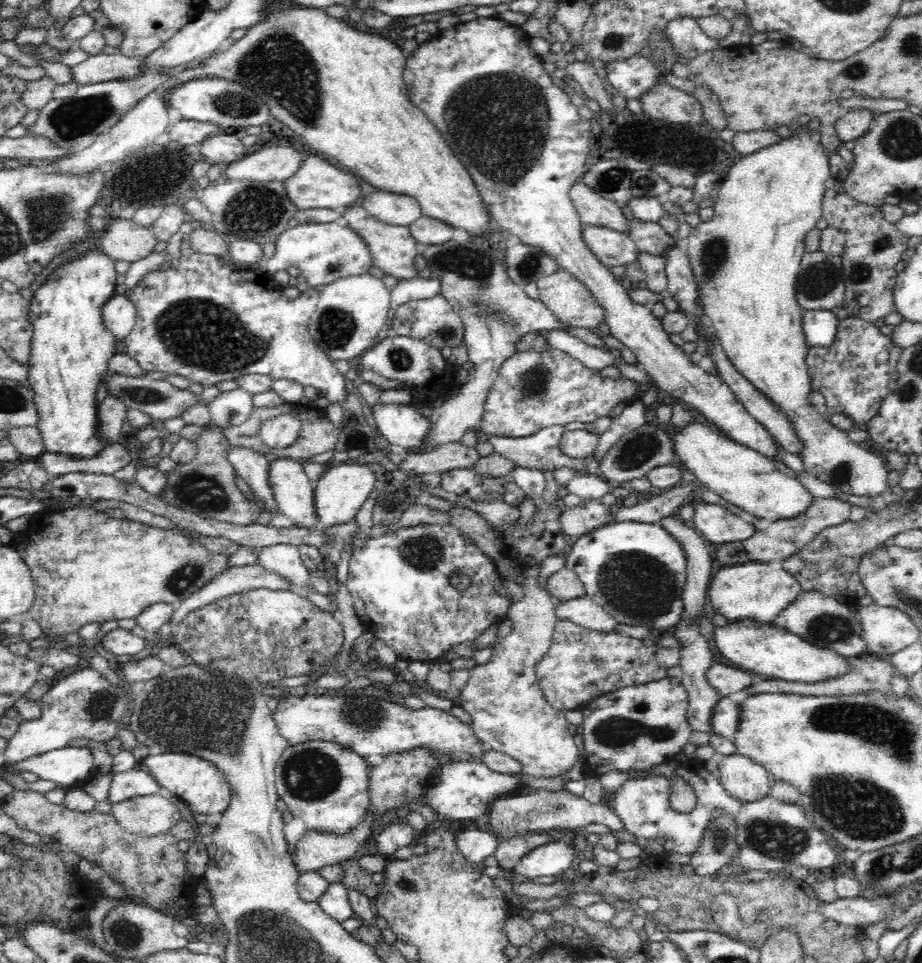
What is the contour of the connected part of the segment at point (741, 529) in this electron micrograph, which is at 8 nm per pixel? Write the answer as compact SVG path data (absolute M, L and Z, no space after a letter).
M692 500L696 509L692 527L711 546L735 541L746 541L756 535L757 529L740 516L734 515L722 505L708 504L700 500Z

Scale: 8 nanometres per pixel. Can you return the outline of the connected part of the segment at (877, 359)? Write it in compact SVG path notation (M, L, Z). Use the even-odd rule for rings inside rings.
M859 316L839 321L834 344L828 348L809 348L805 360L811 388L824 396L828 415L847 416L856 425L874 418L889 392L891 374L902 349L888 335L880 333L874 323Z

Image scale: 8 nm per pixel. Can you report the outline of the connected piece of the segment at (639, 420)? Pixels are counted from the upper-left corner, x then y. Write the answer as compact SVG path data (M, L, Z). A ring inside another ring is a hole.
M639 398L626 405L626 408L619 416L611 418L611 425L606 432L598 435L598 442L593 450L593 456L598 463L603 460L602 456L606 456L609 448L612 448L614 443L618 442L626 432L636 430L636 428L647 422L644 417L646 412L645 401Z

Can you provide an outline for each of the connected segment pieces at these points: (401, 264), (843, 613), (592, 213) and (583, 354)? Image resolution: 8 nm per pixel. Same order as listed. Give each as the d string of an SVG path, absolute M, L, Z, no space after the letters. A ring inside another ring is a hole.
M360 206L348 208L344 216L348 220L349 227L353 228L366 241L373 265L377 266L384 274L393 276L398 282L423 275L417 272L414 266L414 258L418 256L417 240L412 236L409 226L394 226L383 223L374 216L370 216L370 213Z
M803 591L774 621L776 627L801 636L820 648L834 649L842 656L854 657L865 653L867 643L862 637L860 621L852 615L850 607L824 596L821 592Z
M581 180L570 189L570 199L579 214L581 224L592 224L628 233L628 210L614 201L602 198Z
M542 330L536 333L548 339L549 348L562 349L591 369L603 369L614 364L614 357L608 350L588 345L566 331Z

